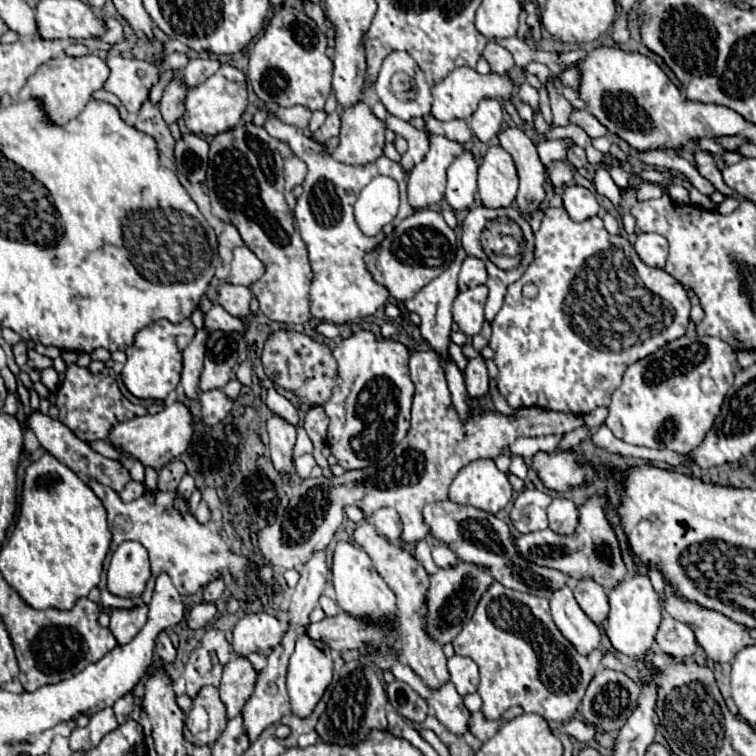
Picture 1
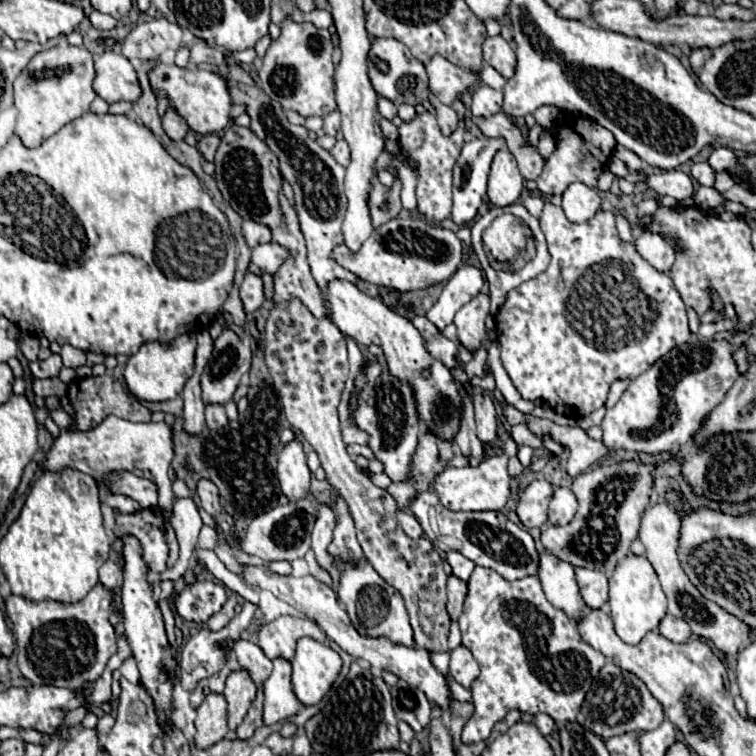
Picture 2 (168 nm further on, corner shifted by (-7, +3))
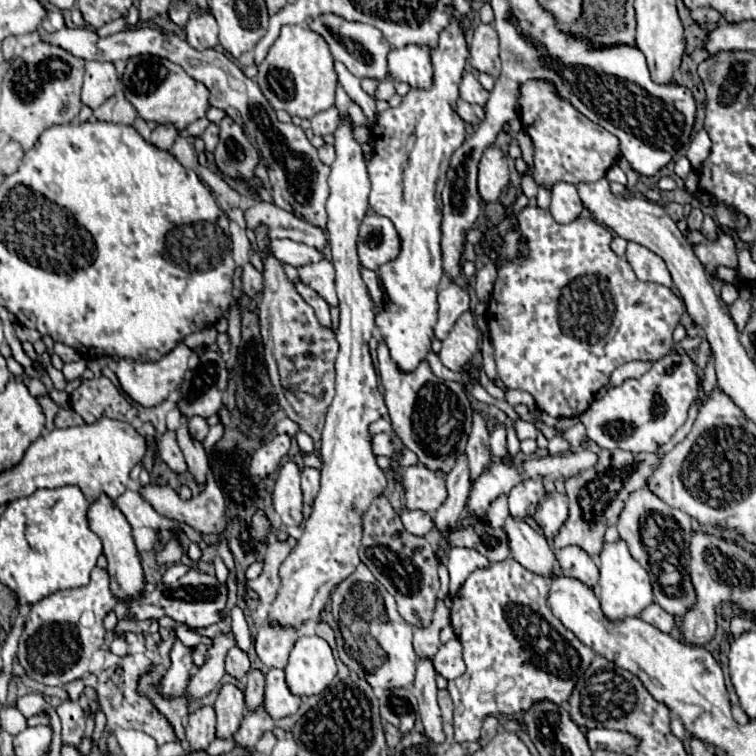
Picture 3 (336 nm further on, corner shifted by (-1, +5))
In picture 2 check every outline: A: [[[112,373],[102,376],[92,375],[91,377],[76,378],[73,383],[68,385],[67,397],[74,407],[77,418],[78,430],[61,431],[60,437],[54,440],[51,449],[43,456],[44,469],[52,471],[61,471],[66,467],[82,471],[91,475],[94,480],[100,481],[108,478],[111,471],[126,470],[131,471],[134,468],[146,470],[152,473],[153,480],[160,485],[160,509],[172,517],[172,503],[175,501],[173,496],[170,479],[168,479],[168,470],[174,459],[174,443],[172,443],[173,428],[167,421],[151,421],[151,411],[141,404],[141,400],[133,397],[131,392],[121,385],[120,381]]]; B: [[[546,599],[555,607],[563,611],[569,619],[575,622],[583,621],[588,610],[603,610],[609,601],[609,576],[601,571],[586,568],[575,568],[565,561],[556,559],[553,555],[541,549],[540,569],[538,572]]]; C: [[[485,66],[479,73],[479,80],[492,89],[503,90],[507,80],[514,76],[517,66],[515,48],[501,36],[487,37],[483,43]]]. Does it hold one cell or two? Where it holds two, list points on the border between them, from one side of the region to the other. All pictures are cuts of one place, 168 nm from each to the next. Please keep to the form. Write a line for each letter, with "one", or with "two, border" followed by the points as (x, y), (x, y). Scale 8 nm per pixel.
A: two, border (150, 421), (135, 421), (115, 414), (108, 414), (94, 428), (78, 430)
B: two, border (575, 568), (575, 581), (579, 586), (579, 593), (589, 609)
C: two, border (485, 64), (490, 64), (506, 80)

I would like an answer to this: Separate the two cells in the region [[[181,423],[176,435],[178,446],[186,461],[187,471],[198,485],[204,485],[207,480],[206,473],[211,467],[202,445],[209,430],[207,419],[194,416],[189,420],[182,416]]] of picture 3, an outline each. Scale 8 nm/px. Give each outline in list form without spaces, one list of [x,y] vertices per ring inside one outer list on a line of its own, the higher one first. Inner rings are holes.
[[[181,417],[181,426],[176,432],[177,443],[180,446],[184,460],[186,461],[187,471],[190,473],[192,479],[198,485],[206,483],[206,473],[209,471],[211,464],[207,459],[207,454],[200,442],[195,442],[195,439],[190,438],[187,434],[187,423],[189,419]]]
[[[194,416],[187,423],[187,434],[190,434],[190,438],[195,439],[195,442],[204,441],[205,437],[208,435],[209,425],[207,424],[207,419],[199,418],[199,416]]]

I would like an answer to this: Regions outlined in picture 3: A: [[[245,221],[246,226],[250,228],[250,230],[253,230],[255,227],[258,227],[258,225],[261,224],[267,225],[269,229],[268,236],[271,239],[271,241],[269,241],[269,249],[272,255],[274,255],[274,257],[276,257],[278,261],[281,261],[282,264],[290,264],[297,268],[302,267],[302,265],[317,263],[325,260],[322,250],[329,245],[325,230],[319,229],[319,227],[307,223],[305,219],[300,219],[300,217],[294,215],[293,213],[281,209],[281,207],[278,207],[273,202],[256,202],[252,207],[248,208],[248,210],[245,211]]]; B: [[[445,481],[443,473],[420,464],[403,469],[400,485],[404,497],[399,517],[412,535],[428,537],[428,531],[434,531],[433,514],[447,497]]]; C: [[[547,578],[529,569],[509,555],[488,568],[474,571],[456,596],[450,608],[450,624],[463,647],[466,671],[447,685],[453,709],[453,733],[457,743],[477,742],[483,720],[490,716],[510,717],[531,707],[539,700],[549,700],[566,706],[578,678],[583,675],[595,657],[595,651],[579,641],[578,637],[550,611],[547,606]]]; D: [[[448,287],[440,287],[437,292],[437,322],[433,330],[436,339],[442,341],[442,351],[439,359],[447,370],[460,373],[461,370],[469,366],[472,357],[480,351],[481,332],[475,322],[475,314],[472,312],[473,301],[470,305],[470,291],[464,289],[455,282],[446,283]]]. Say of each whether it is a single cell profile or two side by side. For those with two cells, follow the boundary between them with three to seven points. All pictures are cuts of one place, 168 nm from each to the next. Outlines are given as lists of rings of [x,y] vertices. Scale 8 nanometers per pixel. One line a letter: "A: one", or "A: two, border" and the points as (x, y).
A: two, border (271, 240), (273, 238), (289, 238), (316, 247), (321, 251)
B: two, border (402, 509), (418, 509), (432, 514)
C: one
D: two, border (471, 310), (467, 310), (456, 320), (442, 341)

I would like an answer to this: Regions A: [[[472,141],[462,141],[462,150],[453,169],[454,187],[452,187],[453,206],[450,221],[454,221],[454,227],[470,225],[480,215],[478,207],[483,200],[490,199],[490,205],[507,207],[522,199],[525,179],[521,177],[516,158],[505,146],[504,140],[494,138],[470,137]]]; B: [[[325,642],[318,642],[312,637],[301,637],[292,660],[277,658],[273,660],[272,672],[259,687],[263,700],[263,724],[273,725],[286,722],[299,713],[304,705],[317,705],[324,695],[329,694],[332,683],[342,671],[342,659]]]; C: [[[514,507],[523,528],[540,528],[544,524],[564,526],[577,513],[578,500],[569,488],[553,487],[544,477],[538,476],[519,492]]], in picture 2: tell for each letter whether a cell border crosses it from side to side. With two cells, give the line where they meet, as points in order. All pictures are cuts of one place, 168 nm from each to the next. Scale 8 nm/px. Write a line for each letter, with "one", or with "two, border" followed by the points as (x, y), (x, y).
A: two, border (504, 146), (495, 153), (491, 160), (486, 180), (486, 198)
B: two, border (291, 660), (291, 689), (303, 705)
C: two, border (555, 487), (547, 508), (547, 523)

